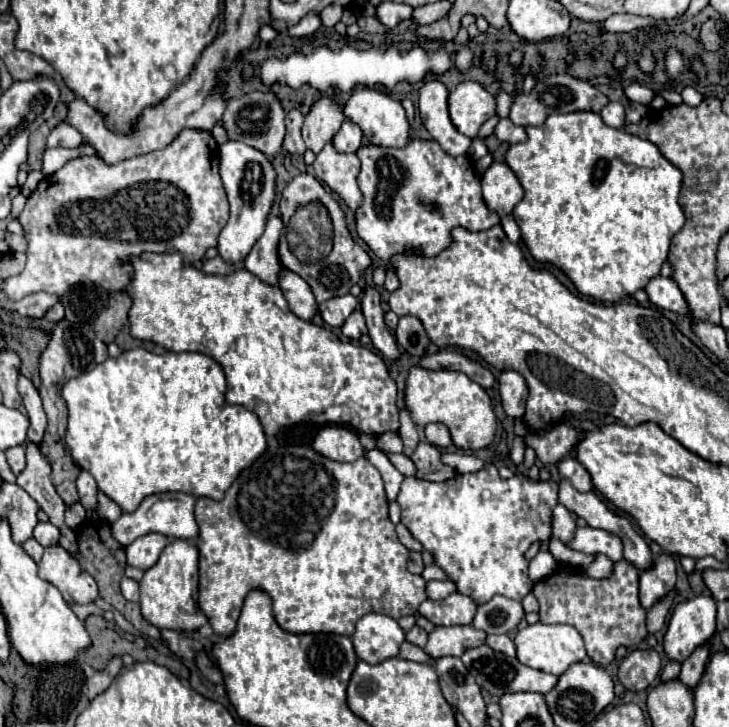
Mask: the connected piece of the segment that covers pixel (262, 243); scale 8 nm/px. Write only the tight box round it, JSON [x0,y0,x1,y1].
[244,217,282,285]

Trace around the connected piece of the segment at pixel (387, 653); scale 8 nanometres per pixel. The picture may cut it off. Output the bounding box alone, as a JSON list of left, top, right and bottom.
[352,613,404,665]

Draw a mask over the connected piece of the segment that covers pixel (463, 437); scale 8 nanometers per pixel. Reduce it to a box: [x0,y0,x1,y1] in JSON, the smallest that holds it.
[404,367,496,451]

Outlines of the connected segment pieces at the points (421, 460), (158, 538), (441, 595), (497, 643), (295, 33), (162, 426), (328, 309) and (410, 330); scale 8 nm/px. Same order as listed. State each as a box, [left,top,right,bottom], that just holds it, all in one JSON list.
[[410,443,454,481],[126,533,170,571],[426,581,456,601],[486,635,516,657],[288,15,320,37],[62,347,268,513],[318,293,358,327],[396,317,430,357]]

